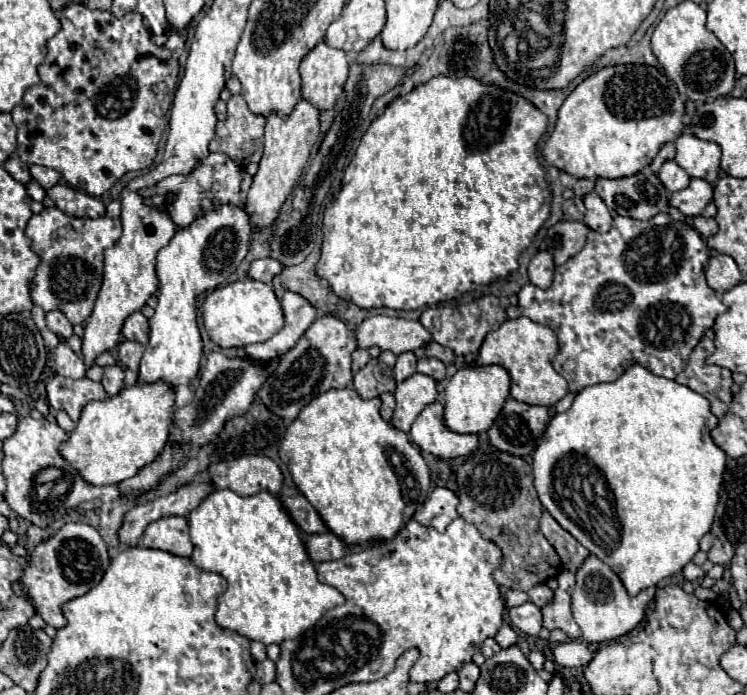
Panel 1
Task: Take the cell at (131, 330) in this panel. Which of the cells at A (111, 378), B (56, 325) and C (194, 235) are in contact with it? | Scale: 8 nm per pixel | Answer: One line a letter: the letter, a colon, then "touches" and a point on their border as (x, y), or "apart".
A: apart
B: apart
C: touches (149, 332)

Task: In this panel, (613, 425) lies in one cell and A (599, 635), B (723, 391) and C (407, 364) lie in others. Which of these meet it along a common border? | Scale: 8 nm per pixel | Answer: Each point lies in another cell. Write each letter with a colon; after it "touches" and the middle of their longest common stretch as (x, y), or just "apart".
A: touches (619, 578)
B: touches (698, 394)
C: apart

